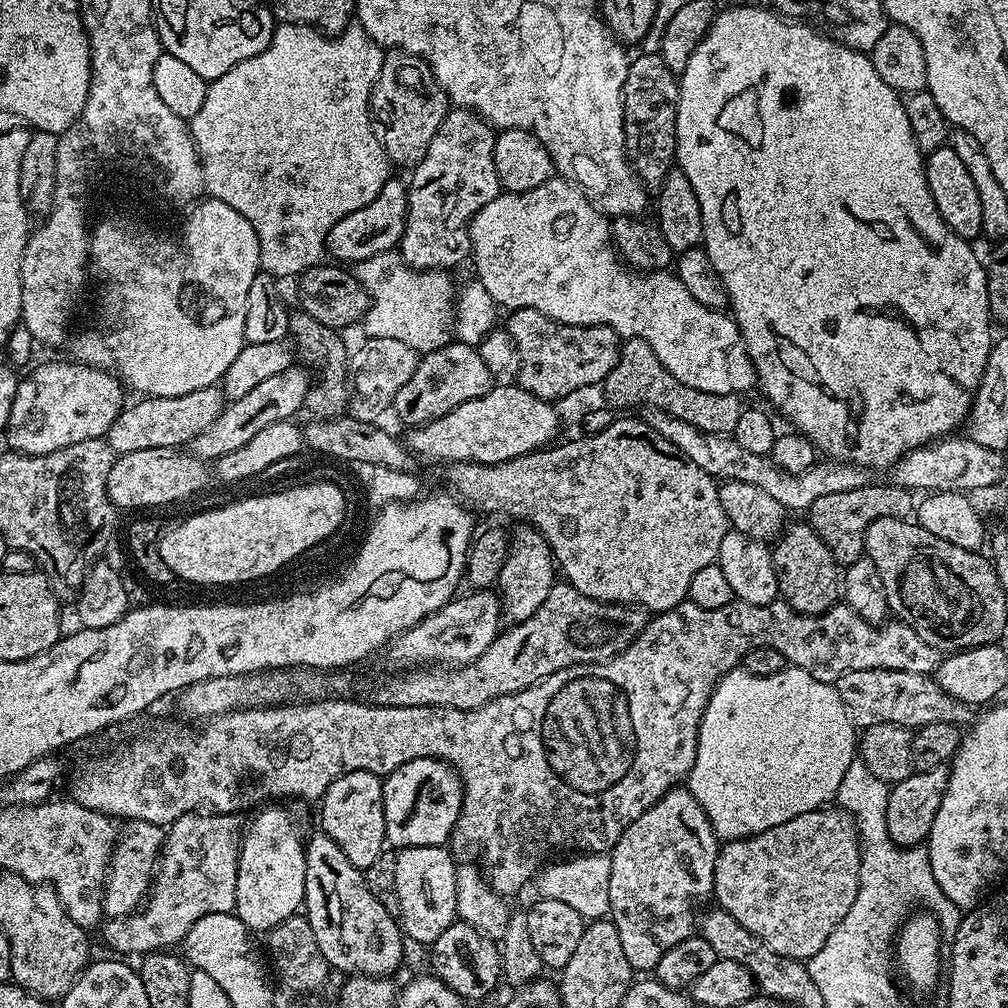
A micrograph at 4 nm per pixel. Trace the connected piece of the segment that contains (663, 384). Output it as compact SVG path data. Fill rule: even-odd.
M627 338L620 345L620 357L604 379L602 391L613 409L636 408L639 404L660 408L682 422L690 422L690 426L698 426L698 430L710 434L735 433L738 418L742 411L741 397L736 394L706 394L702 390L694 390L694 386L686 386L658 362L658 354L650 350L650 345L642 338Z

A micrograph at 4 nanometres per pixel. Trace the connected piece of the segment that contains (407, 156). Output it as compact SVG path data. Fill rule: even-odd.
M399 50L385 51L380 76L376 79L376 85L372 87L370 111L378 125L378 135L381 144L384 145L384 153L388 155L393 165L401 164L405 170L411 170L418 162L422 162L426 146L430 146L430 138L438 134L438 126L442 126L449 110L448 93L442 90L442 86L434 78L430 66L422 56L412 56Z

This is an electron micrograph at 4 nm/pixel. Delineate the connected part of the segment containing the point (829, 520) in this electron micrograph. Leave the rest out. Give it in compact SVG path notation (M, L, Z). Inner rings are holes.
M869 482L861 488L842 490L838 494L822 494L806 509L806 522L822 538L835 558L837 565L847 566L865 555L864 539L870 522L878 518L902 520L911 517L914 512L913 493L907 488L899 488L894 483L875 484Z

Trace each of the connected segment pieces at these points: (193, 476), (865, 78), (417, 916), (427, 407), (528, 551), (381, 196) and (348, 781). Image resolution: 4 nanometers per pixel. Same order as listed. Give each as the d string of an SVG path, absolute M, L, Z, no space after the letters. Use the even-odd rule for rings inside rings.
M155 448L154 450L134 450L133 452L122 452L117 455L116 460L112 464L110 470L110 478L106 480L106 486L108 487L108 497L112 500L112 503L116 505L117 509L124 510L124 508L160 508L163 504L176 504L179 500L184 500L187 496L192 496L195 492L200 492L204 488L204 483L207 482L209 476L210 480L210 468L203 460L199 460L198 457L193 456L191 452L187 450L181 450L180 448Z
M740 4L737 8L726 9L725 12L724 9L717 11L710 30L702 38L702 42L698 42L694 54L690 54L690 62L686 62L686 70L679 73L678 76L680 97L676 107L675 163L686 174L686 178L690 178L690 186L694 186L694 194L698 194L698 206L702 206L702 230L704 231L702 247L707 252L710 262L714 262L714 270L718 270L718 278L722 278L722 286L728 295L730 315L736 321L738 330L744 339L748 357L756 371L756 383L759 391L764 391L765 398L774 407L780 408L781 414L796 427L793 429L799 435L805 436L811 444L816 445L827 459L865 470L873 470L872 468L888 470L897 460L901 460L906 452L955 433L959 429L956 427L959 424L961 427L965 423L968 412L972 409L972 400L982 382L982 374L986 370L988 355L994 343L992 311L988 308L988 273L982 260L976 257L976 252L972 249L973 245L958 234L954 234L954 230L950 230L950 226L946 226L946 222L942 222L942 214L938 214L938 206L934 206L934 198L930 194L930 186L926 182L924 173L926 156L914 142L914 134L910 130L910 122L906 118L901 93L895 92L893 88L886 86L886 82L882 82L878 70L874 70L871 55L848 48L831 35L828 37L823 36L820 32L815 32L812 29L815 27L811 23L781 18L771 7L769 8L755 8L752 4Z
M418 846L396 852L397 894L400 912L398 923L409 941L417 940L431 946L450 925L457 923L456 870L457 861L447 847Z
M453 342L433 352L423 353L417 359L410 382L398 390L394 413L407 426L427 424L429 420L454 410L454 406L462 406L462 402L482 398L482 394L489 392L493 386L494 377L482 360L479 347Z
M520 526L515 533L511 533L508 541L508 553L502 562L502 570L497 576L495 587L498 589L500 597L500 610L505 621L512 624L521 624L526 618L530 618L530 614L534 614L542 606L542 602L546 602L546 598L550 594L550 590L558 582L558 569L556 561L552 558L552 551L546 542L546 538L537 532L531 526Z
M389 178L378 190L374 202L362 206L362 210L354 210L354 214L346 214L328 232L326 252L333 261L355 266L375 261L378 254L391 252L397 247L406 226L408 213L408 184L405 181Z
M366 770L342 774L326 790L319 801L319 827L342 849L355 868L365 870L386 851L386 810L384 809L384 782L381 777Z

